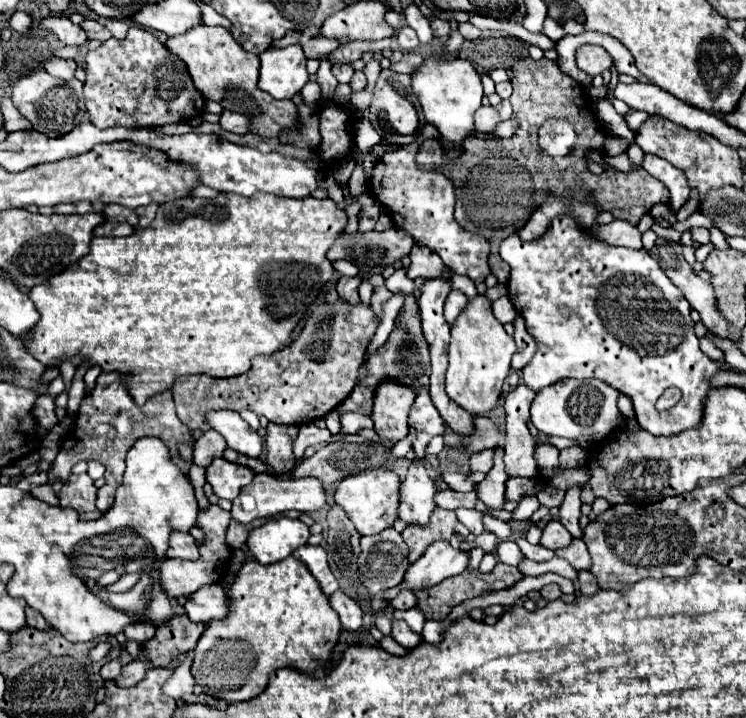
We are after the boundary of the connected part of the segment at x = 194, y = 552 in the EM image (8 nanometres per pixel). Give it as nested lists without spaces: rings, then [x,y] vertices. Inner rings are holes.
[[[172,533],[170,547],[166,551],[166,557],[178,557],[178,559],[198,559],[198,547],[194,543],[194,537],[190,533]]]

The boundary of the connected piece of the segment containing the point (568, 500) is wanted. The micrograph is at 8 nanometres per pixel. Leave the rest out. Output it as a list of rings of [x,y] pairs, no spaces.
[[[574,485],[574,487],[570,487],[568,491],[566,491],[566,497],[564,497],[564,501],[562,501],[562,505],[560,505],[560,511],[558,511],[558,515],[560,515],[560,523],[572,533],[572,537],[582,537],[582,529],[580,529],[580,525],[578,525],[578,519],[580,519],[580,487],[578,485]]]

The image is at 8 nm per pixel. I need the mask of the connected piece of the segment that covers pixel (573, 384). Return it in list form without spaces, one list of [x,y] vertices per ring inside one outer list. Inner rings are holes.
[[[566,379],[540,389],[532,401],[530,413],[534,427],[544,435],[566,437],[574,441],[602,441],[622,423],[622,413],[616,407],[618,391],[598,379]]]

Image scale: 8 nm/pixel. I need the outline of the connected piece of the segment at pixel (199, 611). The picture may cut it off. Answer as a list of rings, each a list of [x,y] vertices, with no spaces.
[[[220,583],[200,587],[186,599],[184,603],[186,615],[190,617],[190,621],[200,621],[200,623],[208,623],[210,619],[224,619],[228,615],[226,593],[228,593],[226,587],[222,587]]]

